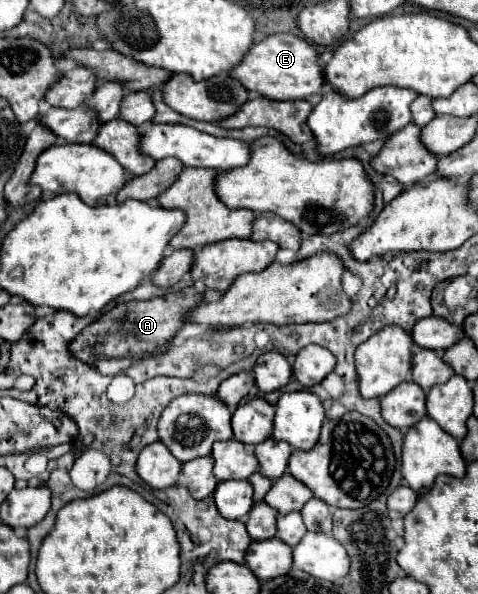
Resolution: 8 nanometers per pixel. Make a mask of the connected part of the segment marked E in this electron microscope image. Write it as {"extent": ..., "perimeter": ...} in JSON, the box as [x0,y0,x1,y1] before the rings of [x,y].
{"extent":[228,33,324,101],"perimeter":[[[276,33],[250,45],[246,57],[242,57],[242,61],[230,69],[228,75],[234,77],[234,81],[242,81],[248,91],[256,91],[258,95],[270,97],[272,101],[306,99],[324,87],[322,67],[316,63],[316,59],[318,53],[308,41],[290,33]]]}

